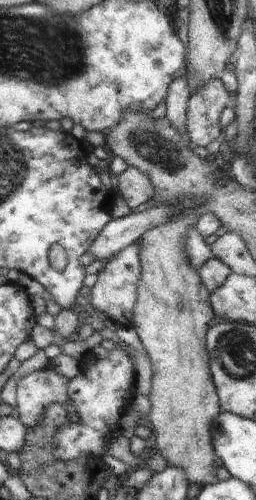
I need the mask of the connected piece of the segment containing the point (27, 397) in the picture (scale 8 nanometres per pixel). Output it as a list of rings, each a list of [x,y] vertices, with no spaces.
[[[47,366],[20,379],[16,392],[17,410],[23,425],[29,429],[39,423],[43,412],[52,403],[71,408],[67,394],[69,384],[67,378]]]

